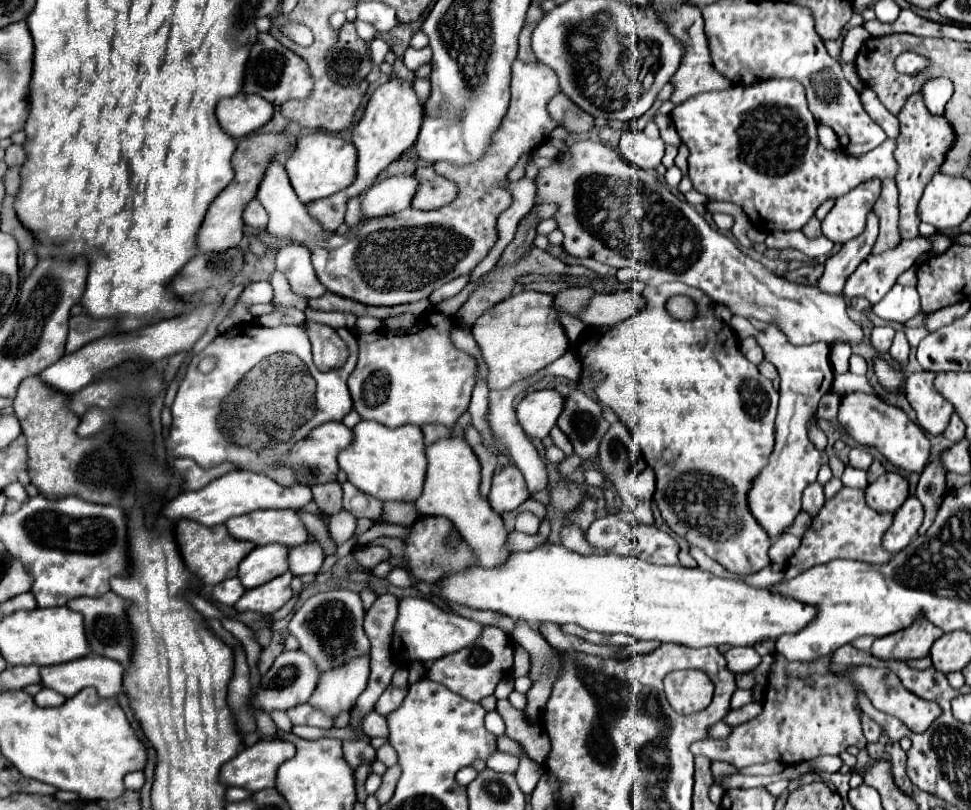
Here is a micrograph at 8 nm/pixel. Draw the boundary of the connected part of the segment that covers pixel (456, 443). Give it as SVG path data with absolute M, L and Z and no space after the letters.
M452 433L450 437L438 439L436 443L428 445L426 449L428 457L428 471L426 471L426 483L422 495L414 501L414 507L420 515L442 515L448 517L464 541L474 549L478 555L480 565L500 565L500 561L508 559L508 553L504 549L508 531L504 529L502 517L498 513L492 513L486 499L480 495L480 461L476 459L476 453L466 443L464 437L458 433Z

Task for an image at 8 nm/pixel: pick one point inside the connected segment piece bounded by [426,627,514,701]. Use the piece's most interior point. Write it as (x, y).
(473, 672)

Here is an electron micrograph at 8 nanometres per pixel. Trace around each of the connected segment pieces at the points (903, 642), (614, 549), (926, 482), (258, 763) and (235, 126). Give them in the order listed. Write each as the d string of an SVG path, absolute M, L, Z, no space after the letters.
M918 617L912 625L906 629L900 629L896 633L878 637L874 645L870 647L872 655L882 657L882 659L916 659L928 655L932 643L942 637L944 631L924 617Z
M620 511L616 515L606 515L598 521L594 521L586 533L586 539L590 541L590 545L594 547L604 547L610 553L616 555L628 555L628 557L636 557L636 559L644 559L650 563L678 563L678 543L662 529L654 527L654 525L646 525L646 523L634 523L628 517L628 511Z
M946 449L936 453L936 457L926 465L926 469L920 475L918 487L916 487L916 497L920 497L924 511L926 511L926 517L924 517L924 523L918 531L918 535L924 535L928 531L928 527L934 523L936 511L946 495L946 477L944 477L946 473L944 473L944 465L942 465L944 451Z
M258 741L222 765L220 783L242 787L250 793L274 787L278 765L294 755L296 747L288 741Z
M256 95L224 97L216 105L216 119L220 127L234 139L242 139L264 127L274 113L274 105Z

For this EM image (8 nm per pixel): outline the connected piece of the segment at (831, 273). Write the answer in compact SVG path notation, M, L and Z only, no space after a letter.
M870 213L864 233L844 243L842 249L826 261L826 269L818 281L820 289L824 289L826 293L842 293L844 281L860 265L860 261L864 261L870 255L876 237L878 237L878 217Z

